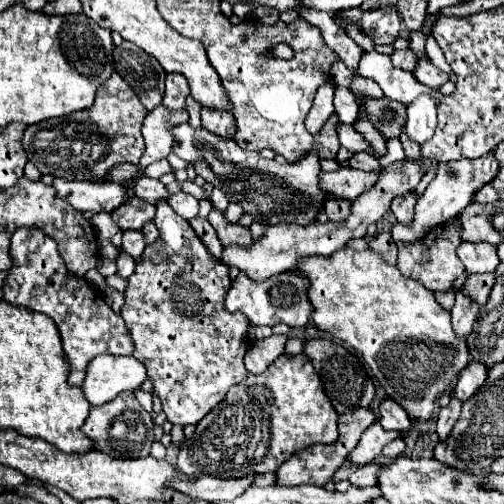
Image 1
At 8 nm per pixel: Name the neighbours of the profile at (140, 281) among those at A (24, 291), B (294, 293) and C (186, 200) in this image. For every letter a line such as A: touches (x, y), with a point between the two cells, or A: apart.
A: touches (129, 332)
B: touches (237, 310)
C: touches (175, 212)

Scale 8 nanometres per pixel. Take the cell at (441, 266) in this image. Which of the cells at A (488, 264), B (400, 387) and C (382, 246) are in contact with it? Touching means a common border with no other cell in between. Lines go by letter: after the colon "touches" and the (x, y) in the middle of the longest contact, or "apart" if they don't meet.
A: touches (459, 257)
B: touches (414, 279)
C: touches (396, 254)

